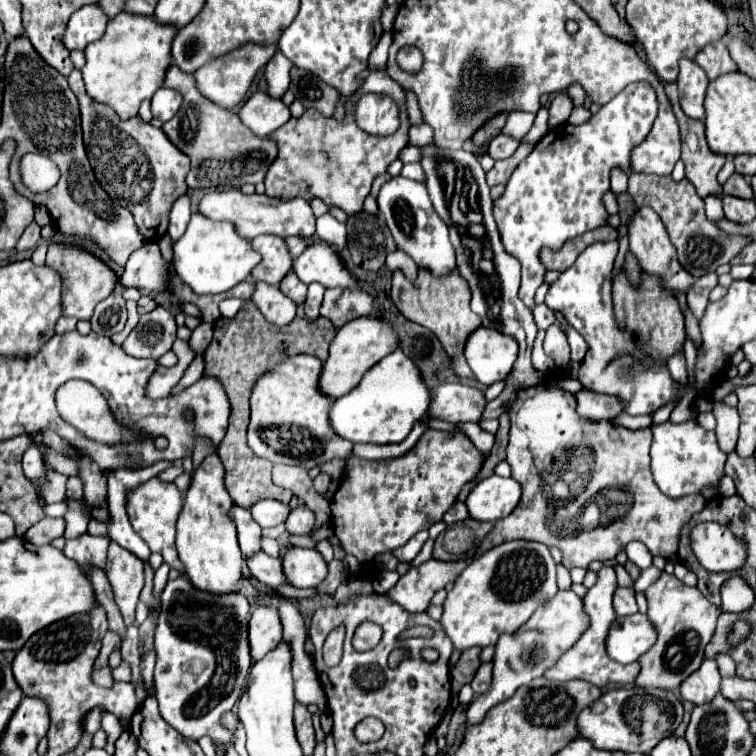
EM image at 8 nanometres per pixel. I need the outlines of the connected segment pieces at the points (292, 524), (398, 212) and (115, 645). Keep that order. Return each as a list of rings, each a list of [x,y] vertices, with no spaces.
[[[305,505],[295,507],[295,509],[289,513],[287,521],[285,521],[287,531],[289,531],[291,535],[307,535],[307,533],[313,529],[313,523],[315,523],[315,515],[313,515],[313,511],[311,511],[309,507],[305,507]]]
[[[401,175],[393,177],[381,187],[377,203],[397,243],[397,249],[403,249],[417,263],[417,267],[431,271],[433,277],[445,277],[457,267],[455,249],[449,241],[449,229],[445,221],[435,213],[425,185],[421,185],[419,181],[405,179]]]
[[[107,631],[107,633],[105,633],[105,637],[103,637],[103,647],[101,647],[99,659],[95,661],[95,669],[105,667],[105,665],[107,665],[109,655],[111,655],[115,649],[119,649],[119,647],[121,647],[121,639],[119,639],[119,635],[117,635],[117,633],[113,633],[113,631]]]

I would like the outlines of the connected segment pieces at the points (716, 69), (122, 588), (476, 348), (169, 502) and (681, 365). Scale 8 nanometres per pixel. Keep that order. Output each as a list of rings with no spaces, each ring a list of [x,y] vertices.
[[[723,41],[709,43],[705,49],[701,49],[701,51],[697,53],[695,61],[705,69],[707,77],[709,77],[711,81],[717,79],[719,75],[737,71],[737,65],[735,65],[735,61],[731,59],[731,55],[729,55],[729,51],[727,51],[727,45],[725,45]]]
[[[111,541],[105,575],[111,583],[115,603],[125,619],[125,625],[127,627],[133,625],[135,607],[137,607],[139,593],[141,593],[143,583],[145,583],[143,561],[137,559],[133,553],[127,553],[127,549],[117,545],[115,541]]]
[[[479,327],[465,345],[465,357],[483,385],[505,381],[517,359],[517,341],[499,331]]]
[[[151,477],[149,481],[131,489],[127,497],[129,497],[127,515],[129,515],[133,529],[141,535],[141,539],[149,545],[151,551],[159,551],[163,555],[163,561],[169,567],[183,573],[183,565],[175,549],[175,523],[179,517],[179,509],[183,507],[183,495],[175,487],[175,483],[167,483],[167,481],[161,481],[159,477]]]
[[[675,355],[671,361],[667,361],[671,379],[679,385],[685,387],[687,385],[687,371],[685,371],[685,357],[683,355]]]

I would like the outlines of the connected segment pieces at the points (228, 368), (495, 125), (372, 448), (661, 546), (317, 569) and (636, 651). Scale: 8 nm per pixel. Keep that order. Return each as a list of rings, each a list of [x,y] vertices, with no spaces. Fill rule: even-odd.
[[[251,299],[243,303],[239,313],[233,319],[217,319],[215,321],[215,337],[211,345],[205,351],[205,375],[217,377],[221,385],[225,387],[227,399],[231,403],[231,417],[229,417],[229,429],[227,435],[219,447],[219,457],[225,467],[225,487],[233,499],[235,505],[249,509],[261,499],[277,499],[283,503],[291,501],[291,491],[277,487],[271,481],[271,461],[255,457],[255,453],[247,447],[247,425],[249,425],[249,397],[251,387],[257,381],[259,375],[263,375],[267,369],[271,369],[275,363],[283,361],[289,355],[297,353],[309,353],[319,357],[321,361],[327,359],[327,349],[331,339],[335,337],[335,327],[331,321],[319,317],[315,321],[295,317],[287,327],[275,327],[271,325],[255,305],[251,305]]]
[[[497,115],[495,119],[491,119],[491,123],[487,123],[487,125],[483,125],[477,133],[475,133],[475,145],[489,145],[491,143],[491,139],[495,139],[499,133],[501,133],[501,129],[505,127],[505,121],[507,121],[507,117],[505,115]]]
[[[423,421],[423,427],[415,425],[415,429],[411,429],[407,439],[403,439],[401,443],[395,443],[395,445],[355,445],[353,451],[351,451],[352,456],[363,459],[391,459],[391,457],[399,457],[399,455],[407,453],[427,429],[429,429],[429,425],[427,425],[427,421]]]
[[[553,375],[545,377],[541,385],[521,391],[518,400],[509,410],[511,426],[507,463],[511,467],[511,477],[517,483],[521,483],[521,501],[511,515],[503,517],[501,521],[495,521],[495,529],[483,539],[477,553],[483,553],[489,547],[513,539],[539,541],[561,549],[563,565],[567,569],[573,567],[587,569],[587,565],[595,559],[615,559],[617,553],[625,549],[629,541],[643,543],[651,555],[659,555],[665,559],[675,555],[679,543],[679,531],[691,519],[693,513],[703,509],[705,505],[703,495],[695,493],[671,499],[665,493],[661,493],[661,489],[655,485],[651,477],[651,467],[649,467],[651,429],[629,431],[625,427],[615,427],[615,425],[603,425],[603,429],[599,429],[599,425],[595,425],[591,427],[593,437],[587,437],[589,435],[587,425],[581,425],[581,417],[575,411],[577,407],[575,395],[557,389],[555,385],[557,377]],[[601,443],[603,449],[591,447]],[[547,471],[549,475],[555,473],[551,475],[551,481],[545,481]],[[561,473],[569,487],[567,497],[557,495],[553,489],[553,483],[561,479]],[[613,489],[625,491],[627,497],[625,507],[621,495],[617,499],[617,505],[609,503],[607,495]],[[591,501],[597,501],[601,509],[599,527],[591,531],[567,531],[567,521],[581,517],[585,505],[589,505]]]
[[[291,547],[283,555],[287,583],[297,589],[315,589],[327,575],[327,563],[317,549]]]
[[[647,615],[617,617],[607,637],[607,653],[619,663],[633,663],[655,645],[655,625]]]

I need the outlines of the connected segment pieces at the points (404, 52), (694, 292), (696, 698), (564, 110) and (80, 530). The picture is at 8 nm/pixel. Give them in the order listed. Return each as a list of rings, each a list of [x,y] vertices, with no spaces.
[[[406,46],[397,55],[399,67],[409,73],[417,73],[423,69],[423,53],[417,47]]]
[[[709,273],[709,275],[703,275],[703,277],[699,277],[695,283],[693,283],[693,287],[689,289],[689,293],[687,293],[687,303],[689,303],[689,309],[691,309],[691,313],[697,317],[697,321],[703,317],[703,313],[705,313],[705,307],[707,307],[707,303],[709,303],[709,293],[711,293],[711,289],[717,285],[717,273]]]
[[[705,659],[697,669],[697,673],[691,673],[683,681],[679,691],[681,691],[681,697],[691,701],[693,705],[703,705],[715,699],[715,695],[719,693],[719,683],[721,683],[721,675],[715,659]]]
[[[567,91],[557,93],[555,99],[549,105],[549,127],[553,129],[553,127],[565,123],[569,119],[569,115],[571,115],[571,109],[573,109],[573,101],[567,95]]]
[[[69,499],[69,511],[65,515],[65,521],[67,521],[67,529],[65,529],[65,537],[67,539],[87,533],[89,519],[87,519],[87,515],[83,511],[83,503],[81,501]]]

